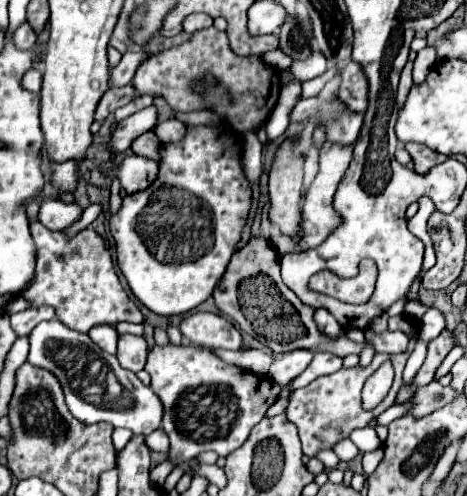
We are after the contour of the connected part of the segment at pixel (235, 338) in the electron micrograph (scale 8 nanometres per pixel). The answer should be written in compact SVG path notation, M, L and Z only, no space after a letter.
M196 312L180 322L180 332L190 342L204 348L238 350L242 346L240 332L222 316L212 312Z

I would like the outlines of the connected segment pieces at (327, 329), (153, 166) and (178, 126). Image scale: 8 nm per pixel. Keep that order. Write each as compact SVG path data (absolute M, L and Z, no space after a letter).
M318 308L314 312L314 322L318 326L318 330L328 336L330 340L336 340L342 334L342 326L334 320L334 316L330 316L330 312L326 312L324 308Z
M126 156L122 162L118 162L116 168L110 168L110 178L118 178L120 186L130 194L148 188L156 172L158 164L154 160L142 156Z
M174 118L162 122L156 126L156 132L158 132L158 138L162 142L178 142L184 134L186 134L186 126Z

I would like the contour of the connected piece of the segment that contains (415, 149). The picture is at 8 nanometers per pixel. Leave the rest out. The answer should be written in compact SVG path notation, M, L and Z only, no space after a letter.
M406 144L406 150L410 152L412 162L414 162L414 170L419 174L426 174L438 162L436 152L426 148L424 144Z

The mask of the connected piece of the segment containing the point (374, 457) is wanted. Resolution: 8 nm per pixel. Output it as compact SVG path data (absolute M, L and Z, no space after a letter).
M380 446L378 450L374 450L374 452L368 452L368 454L364 454L364 472L372 472L376 466L378 466L378 462L382 460L382 456L384 456L384 448Z

